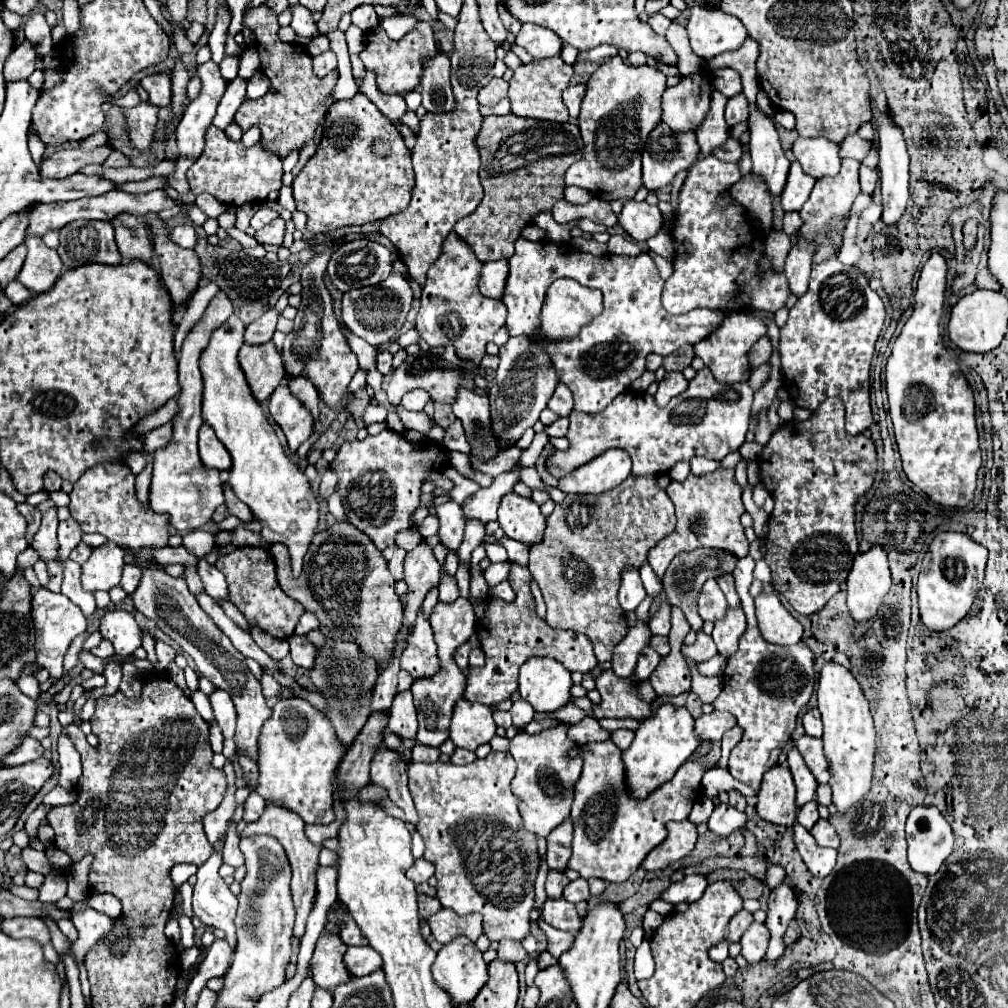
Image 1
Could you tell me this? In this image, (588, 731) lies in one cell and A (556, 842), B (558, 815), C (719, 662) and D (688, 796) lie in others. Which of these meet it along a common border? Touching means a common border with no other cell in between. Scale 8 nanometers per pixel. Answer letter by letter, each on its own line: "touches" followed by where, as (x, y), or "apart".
A: apart
B: touches (571, 737)
C: apart
D: touches (595, 741)

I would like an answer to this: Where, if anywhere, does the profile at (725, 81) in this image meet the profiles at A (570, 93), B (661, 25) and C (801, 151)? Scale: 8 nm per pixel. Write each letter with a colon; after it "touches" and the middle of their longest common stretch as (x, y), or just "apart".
A: apart
B: apart
C: apart

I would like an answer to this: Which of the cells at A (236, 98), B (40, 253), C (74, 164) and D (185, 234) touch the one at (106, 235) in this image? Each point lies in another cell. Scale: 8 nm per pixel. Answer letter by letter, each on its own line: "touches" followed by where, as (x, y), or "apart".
A: apart
B: touches (60, 259)
C: apart
D: apart

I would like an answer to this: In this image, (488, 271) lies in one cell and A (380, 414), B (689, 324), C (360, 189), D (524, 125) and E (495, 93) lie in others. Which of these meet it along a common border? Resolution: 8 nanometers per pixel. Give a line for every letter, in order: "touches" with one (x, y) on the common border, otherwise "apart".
A: apart
B: touches (505, 279)
C: apart
D: touches (494, 260)
E: apart

